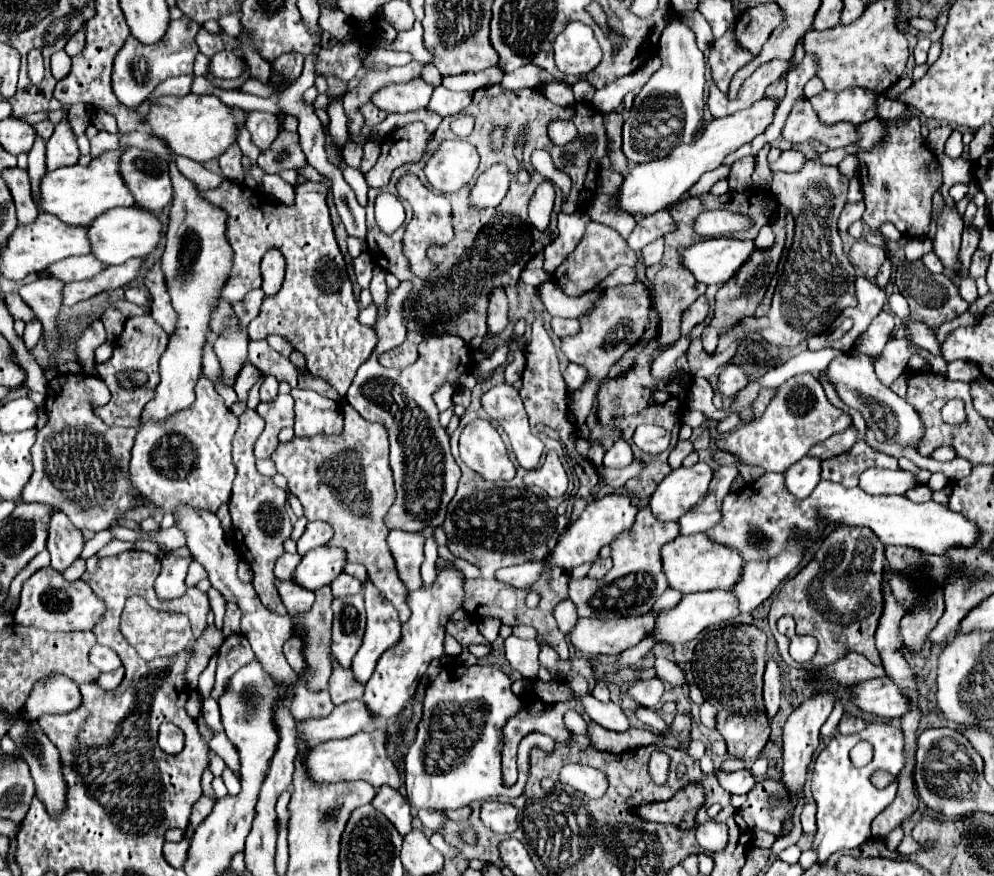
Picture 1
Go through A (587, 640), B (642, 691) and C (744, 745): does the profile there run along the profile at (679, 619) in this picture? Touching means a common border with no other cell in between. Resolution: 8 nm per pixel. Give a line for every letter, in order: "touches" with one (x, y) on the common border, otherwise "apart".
A: touches (654, 623)
B: apart
C: touches (722, 623)

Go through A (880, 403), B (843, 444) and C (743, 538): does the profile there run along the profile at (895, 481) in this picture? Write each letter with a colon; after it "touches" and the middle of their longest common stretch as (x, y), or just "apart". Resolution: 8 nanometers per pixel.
A: apart
B: apart
C: touches (878, 494)

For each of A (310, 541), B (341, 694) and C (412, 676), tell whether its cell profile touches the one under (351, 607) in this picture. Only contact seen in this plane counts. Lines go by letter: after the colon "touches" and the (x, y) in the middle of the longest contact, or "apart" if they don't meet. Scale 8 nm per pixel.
A: apart
B: touches (339, 662)
C: apart

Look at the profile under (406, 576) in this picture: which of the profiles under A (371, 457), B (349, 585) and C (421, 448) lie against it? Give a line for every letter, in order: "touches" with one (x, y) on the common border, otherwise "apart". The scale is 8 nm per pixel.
A: touches (394, 563)
B: apart
C: touches (403, 530)

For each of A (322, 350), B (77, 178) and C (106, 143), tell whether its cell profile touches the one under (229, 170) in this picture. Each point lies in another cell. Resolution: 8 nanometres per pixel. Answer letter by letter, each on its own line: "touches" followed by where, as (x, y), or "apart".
A: touches (234, 181)
B: apart
C: apart

